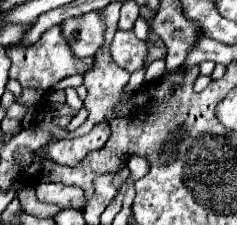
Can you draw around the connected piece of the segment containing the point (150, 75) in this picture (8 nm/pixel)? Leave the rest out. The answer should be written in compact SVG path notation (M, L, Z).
M160 59L160 61L154 61L154 63L150 63L150 65L148 65L148 69L146 69L146 75L144 75L142 87L146 87L146 85L150 85L150 83L158 81L162 73L164 73L164 61L162 61L162 59Z

